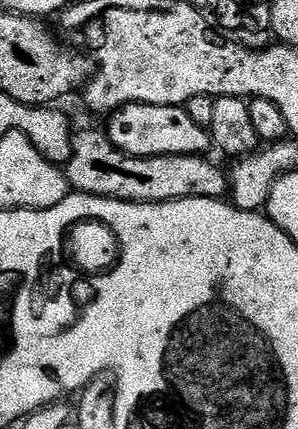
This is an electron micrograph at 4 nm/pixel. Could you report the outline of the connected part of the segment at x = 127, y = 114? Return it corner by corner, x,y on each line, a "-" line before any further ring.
129,102
109,115
108,133
112,144
125,154
137,158
151,158
165,154
201,154
211,149
212,135
205,126
196,124
192,116
188,116
185,106
157,106
156,104
140,104

